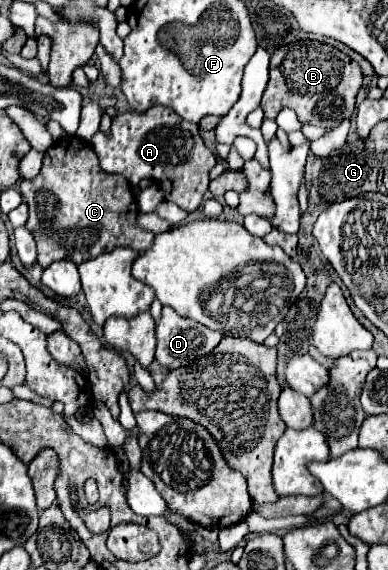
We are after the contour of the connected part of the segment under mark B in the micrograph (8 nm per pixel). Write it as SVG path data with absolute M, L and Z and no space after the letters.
M297 40L281 46L271 56L269 84L261 98L265 118L277 118L283 108L297 112L301 124L335 128L355 112L355 96L361 88L361 70L355 60L337 48L317 40Z

